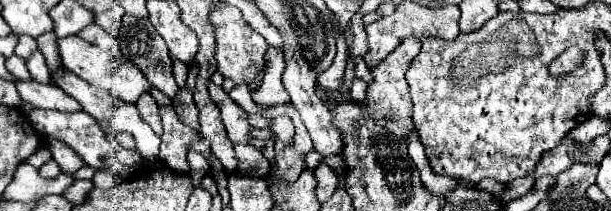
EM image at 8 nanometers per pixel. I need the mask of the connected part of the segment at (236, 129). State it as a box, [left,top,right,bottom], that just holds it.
[208,80,252,144]

